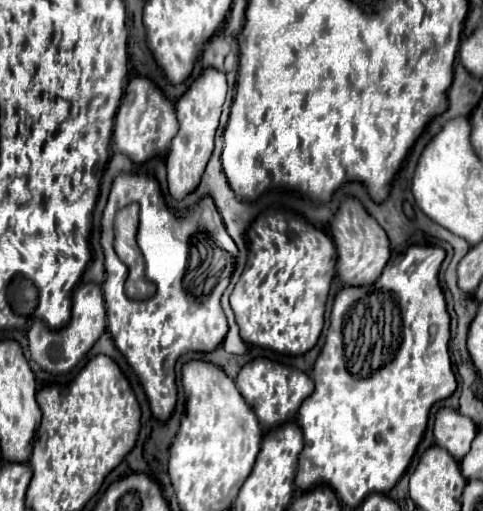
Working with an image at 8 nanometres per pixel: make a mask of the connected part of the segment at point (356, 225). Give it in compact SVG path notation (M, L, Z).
M347 197L335 219L329 225L329 233L333 235L333 241L337 245L337 277L341 279L343 285L349 287L365 287L365 285L373 285L385 263L389 261L389 239L387 233L383 231L383 227L371 217L367 215L367 211L363 209L363 205L359 205L359 201L355 201L353 197Z

